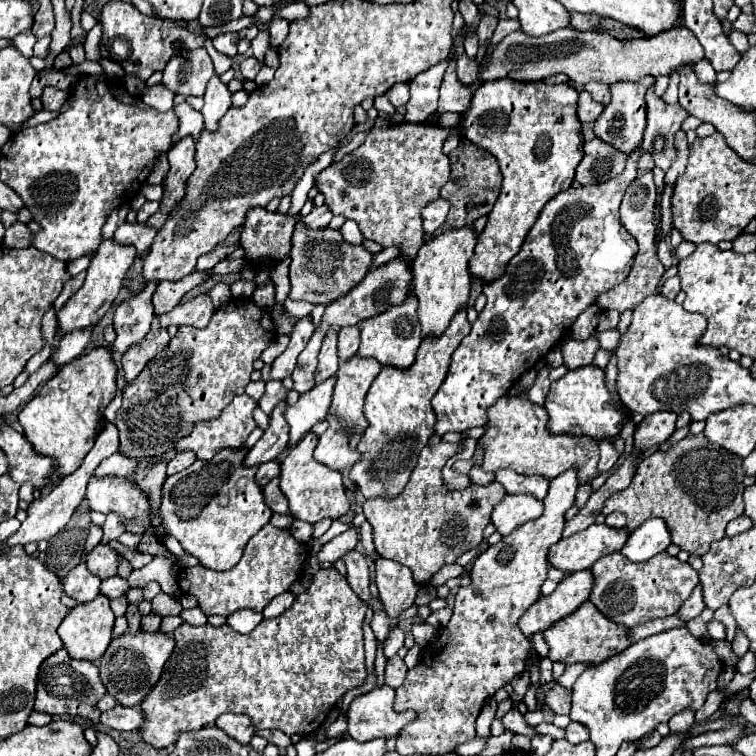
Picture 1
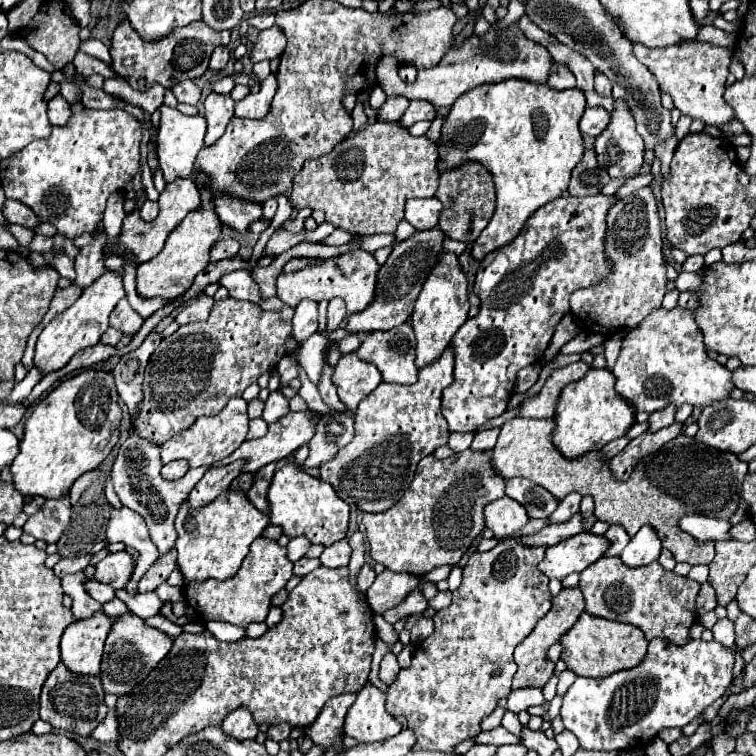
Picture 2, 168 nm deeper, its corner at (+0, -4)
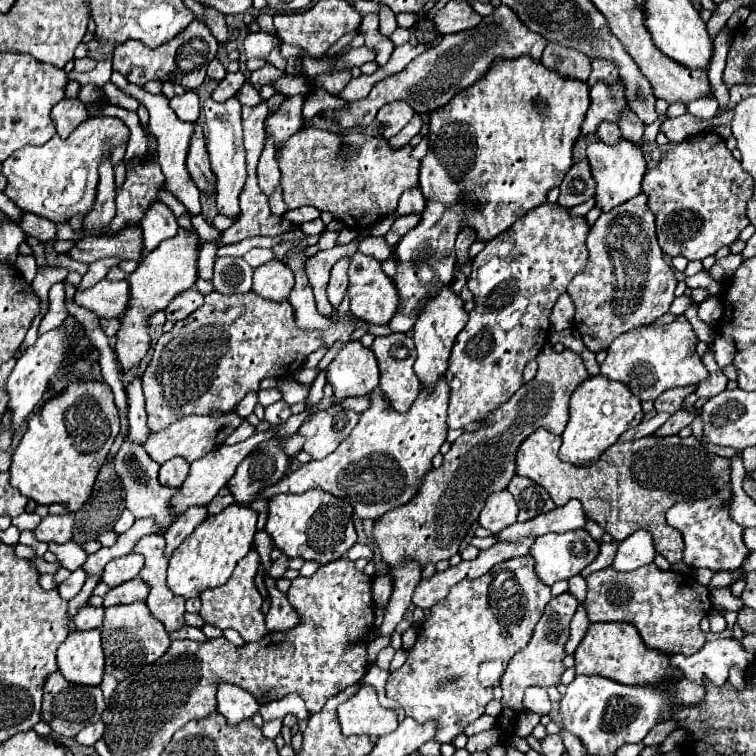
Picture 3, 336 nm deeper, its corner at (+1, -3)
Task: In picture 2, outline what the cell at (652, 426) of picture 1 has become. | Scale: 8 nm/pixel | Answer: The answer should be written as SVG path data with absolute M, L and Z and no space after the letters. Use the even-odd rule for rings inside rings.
M666 405L664 409L652 413L650 415L650 431L658 431L662 427L668 427L674 421L674 413L676 413L676 405Z

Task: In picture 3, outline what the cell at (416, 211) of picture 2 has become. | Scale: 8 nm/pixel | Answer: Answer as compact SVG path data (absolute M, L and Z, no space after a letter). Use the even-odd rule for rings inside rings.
M413 188L411 192L403 192L403 196L399 198L399 208L397 208L397 216L407 216L407 214L423 214L427 206L427 200L423 198L423 194L419 192L419 188Z

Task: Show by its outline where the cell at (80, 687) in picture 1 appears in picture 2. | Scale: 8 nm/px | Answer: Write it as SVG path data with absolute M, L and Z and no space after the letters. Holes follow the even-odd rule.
M62 663L48 675L40 695L40 719L48 721L54 729L90 735L92 729L106 717L106 713L108 707L104 705L104 689L100 677L70 673Z

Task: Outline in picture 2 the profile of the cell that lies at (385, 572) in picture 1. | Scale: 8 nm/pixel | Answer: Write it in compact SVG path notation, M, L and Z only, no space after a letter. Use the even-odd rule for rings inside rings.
M384 569L380 575L376 575L374 583L366 591L368 605L372 605L374 613L384 613L386 609L392 609L400 605L406 595L418 587L420 579L410 573L394 573Z

